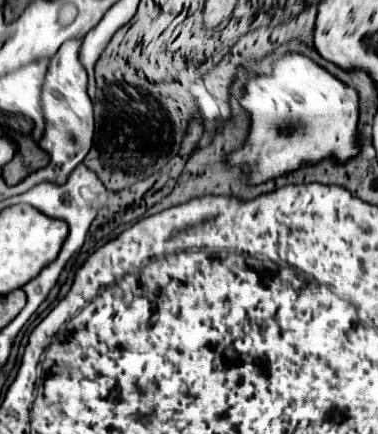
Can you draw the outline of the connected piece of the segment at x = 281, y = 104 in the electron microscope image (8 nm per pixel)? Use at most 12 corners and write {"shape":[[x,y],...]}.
{"shape":[[304,55],[248,79],[252,185],[356,141],[356,91]]}

